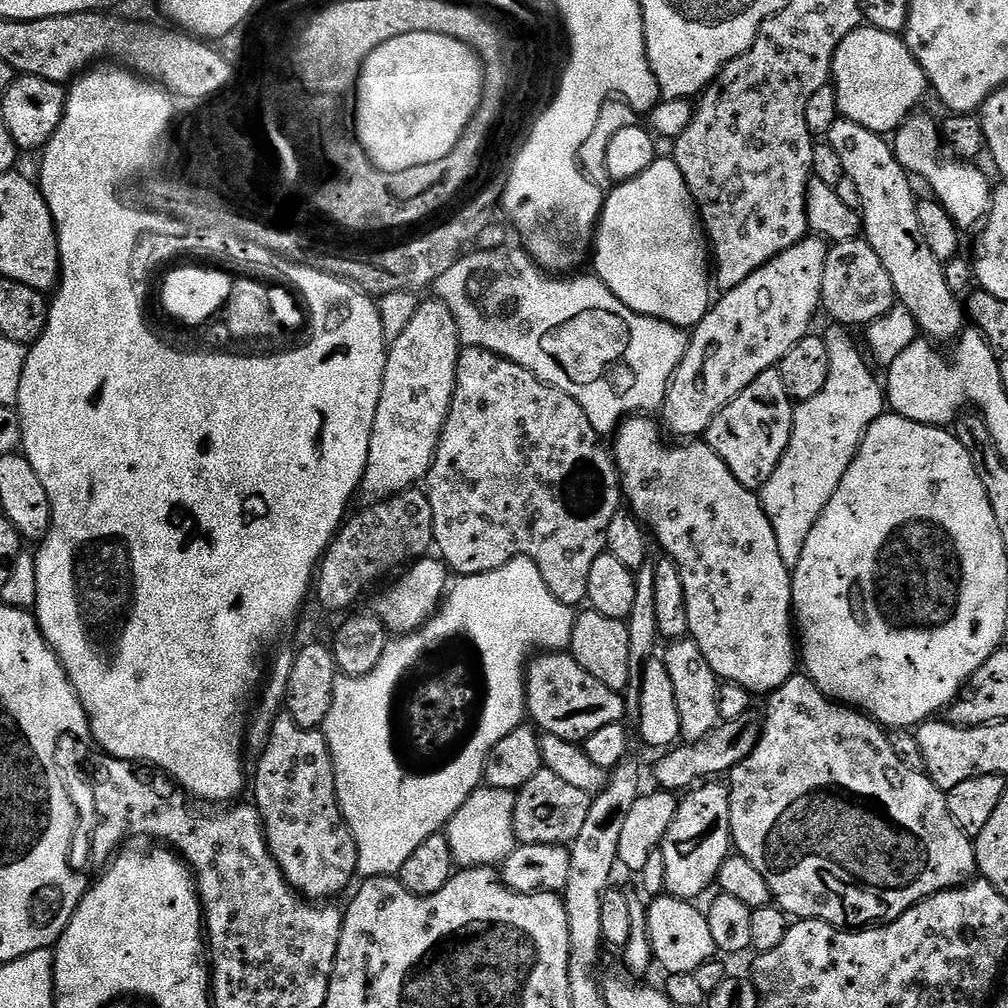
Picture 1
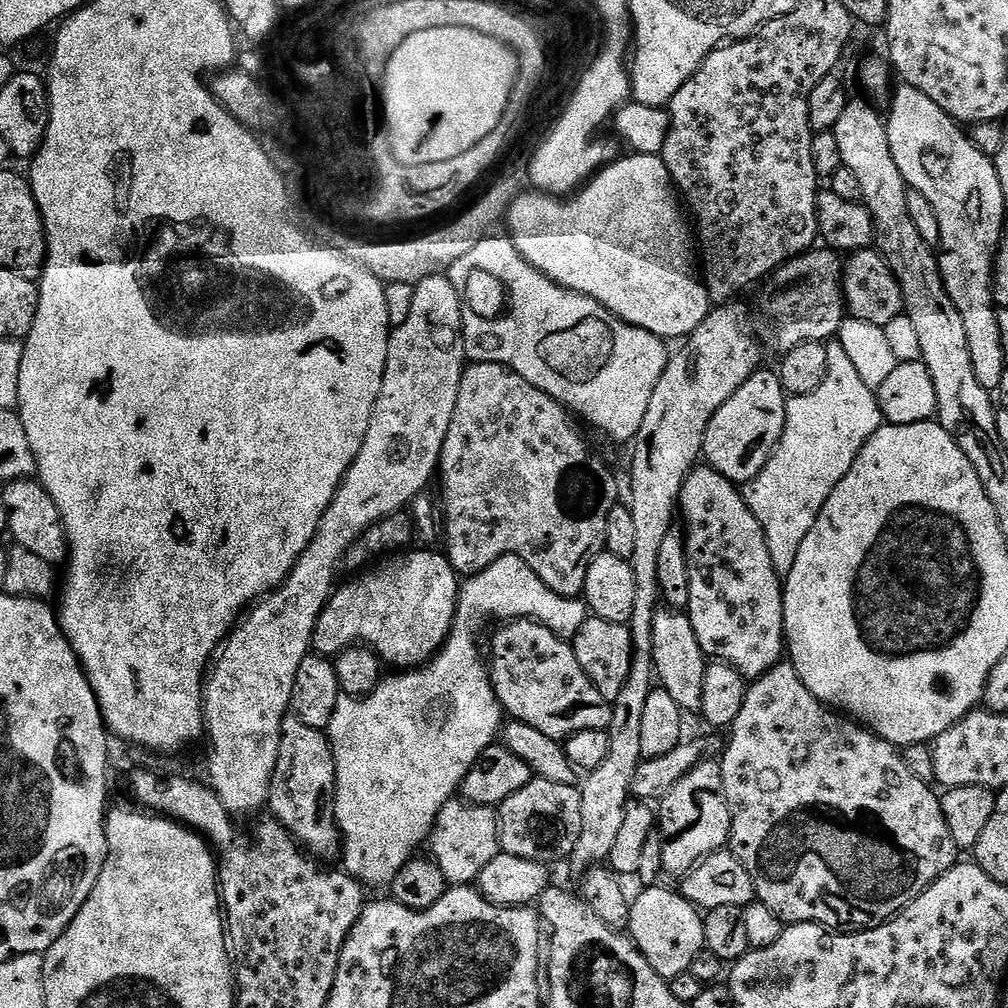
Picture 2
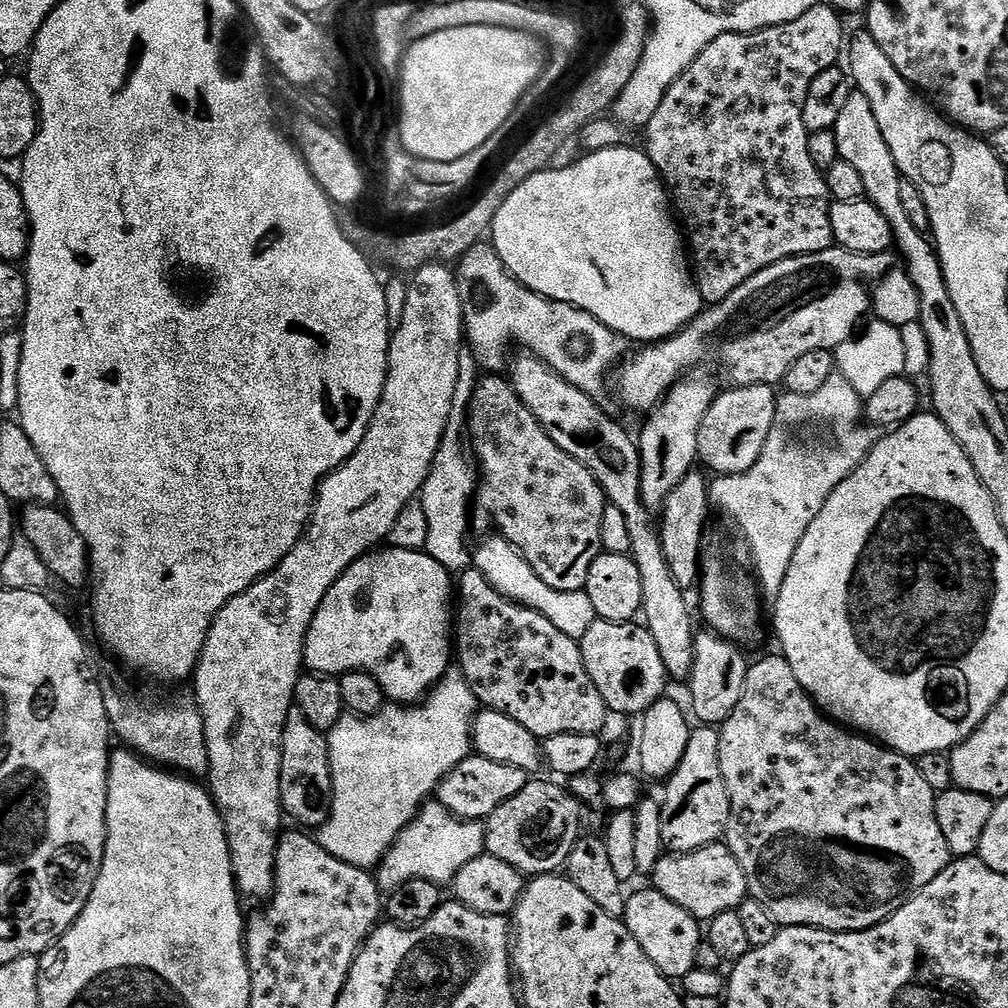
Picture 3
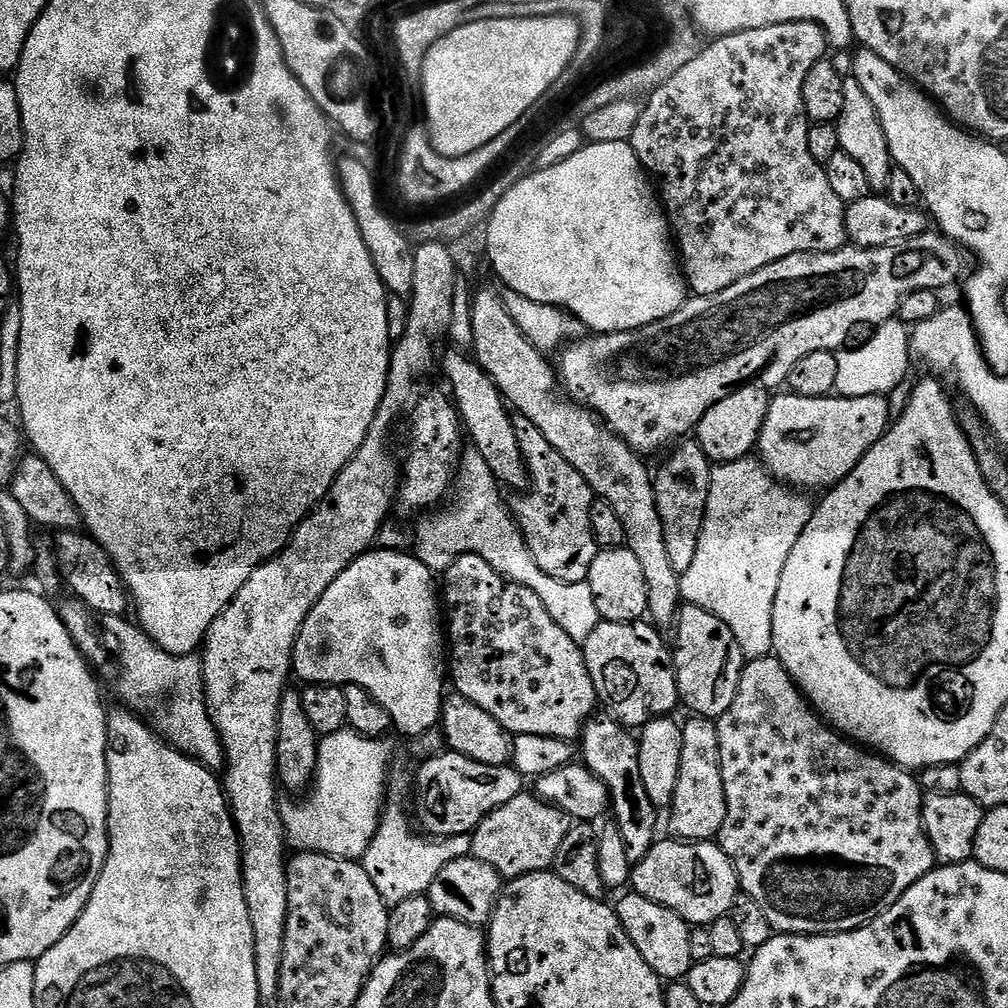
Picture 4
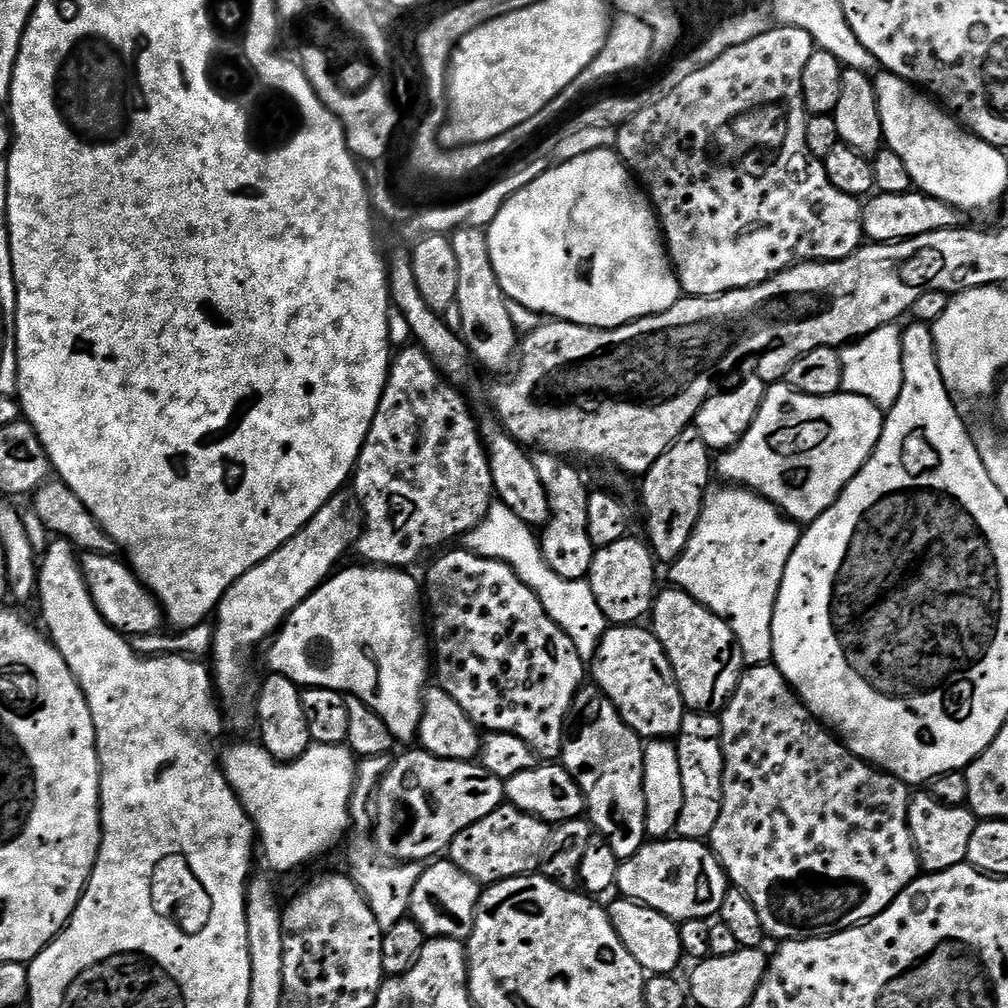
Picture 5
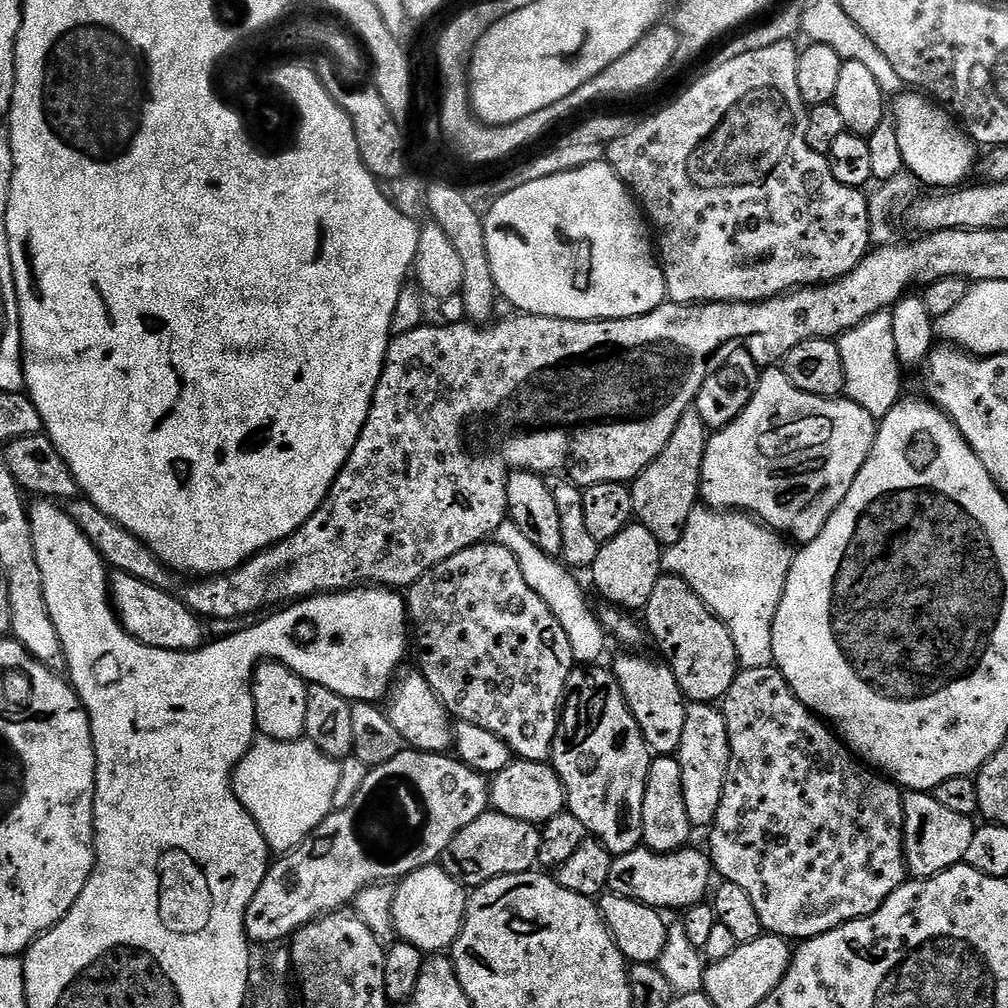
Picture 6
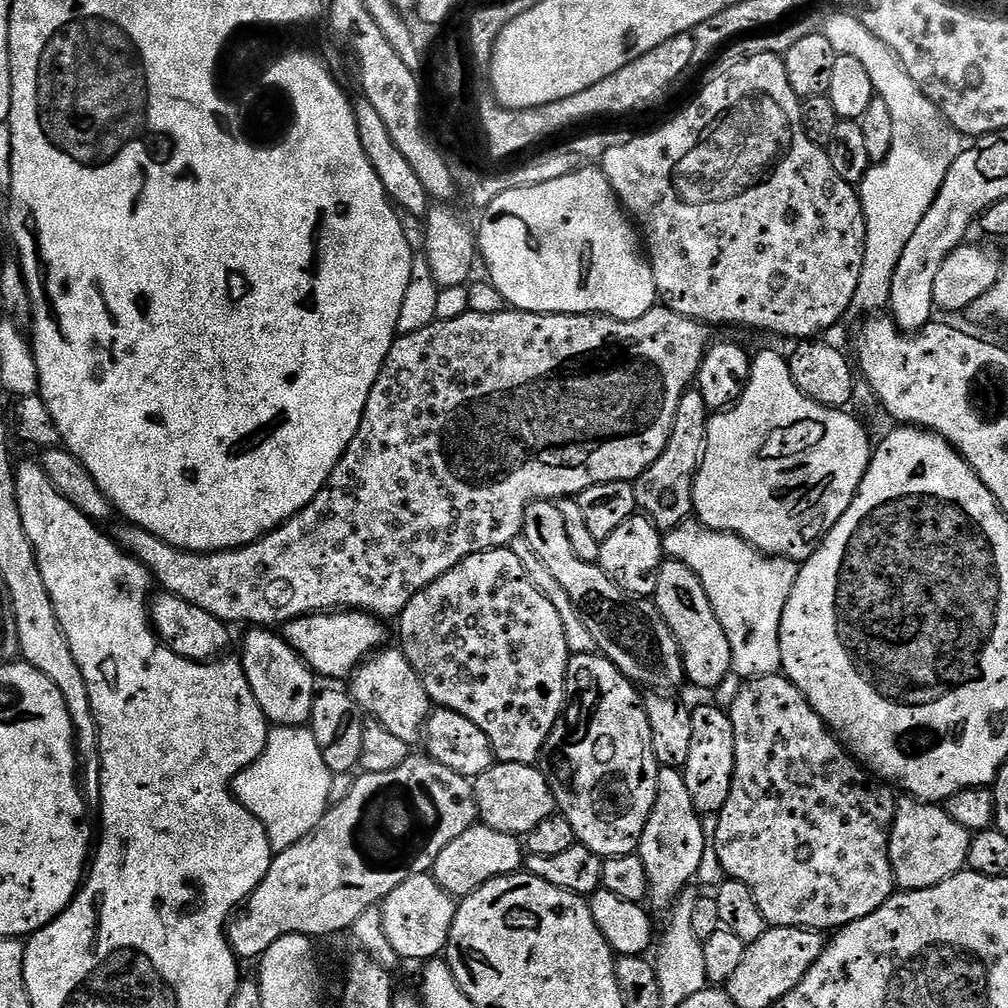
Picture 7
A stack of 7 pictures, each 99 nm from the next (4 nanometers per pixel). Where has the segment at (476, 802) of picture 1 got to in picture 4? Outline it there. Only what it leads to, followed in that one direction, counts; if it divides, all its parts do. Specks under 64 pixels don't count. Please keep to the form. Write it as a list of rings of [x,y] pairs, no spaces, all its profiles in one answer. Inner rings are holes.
[[[398,806],[385,807],[378,830],[362,857],[370,882],[374,882],[378,894],[382,894],[384,903],[389,906],[403,902],[406,898],[427,894],[430,882],[434,882],[434,878],[442,874],[445,866],[450,866],[450,862],[469,855],[472,851],[471,835],[429,838],[419,831],[416,833],[408,829],[407,815],[409,813]]]

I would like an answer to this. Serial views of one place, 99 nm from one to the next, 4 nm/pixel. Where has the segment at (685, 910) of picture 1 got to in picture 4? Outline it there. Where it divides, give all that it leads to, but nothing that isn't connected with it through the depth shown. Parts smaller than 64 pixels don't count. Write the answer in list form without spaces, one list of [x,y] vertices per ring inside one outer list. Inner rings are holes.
[[[629,891],[614,904],[616,917],[620,925],[626,930],[630,942],[646,958],[646,966],[654,970],[654,974],[664,982],[680,982],[692,969],[694,961],[690,958],[690,934],[692,928],[688,921],[683,920],[674,910],[666,906],[658,906],[658,902],[650,902],[650,898],[640,896],[634,891]]]

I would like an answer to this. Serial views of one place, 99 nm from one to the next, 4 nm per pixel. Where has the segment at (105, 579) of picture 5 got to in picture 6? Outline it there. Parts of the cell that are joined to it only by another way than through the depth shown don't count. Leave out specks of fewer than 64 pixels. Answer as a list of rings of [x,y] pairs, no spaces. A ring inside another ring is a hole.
[[[113,571],[110,576],[110,599],[120,618],[120,625],[136,639],[151,648],[171,652],[195,652],[206,643],[206,624],[191,612],[183,600],[163,592],[125,572]]]

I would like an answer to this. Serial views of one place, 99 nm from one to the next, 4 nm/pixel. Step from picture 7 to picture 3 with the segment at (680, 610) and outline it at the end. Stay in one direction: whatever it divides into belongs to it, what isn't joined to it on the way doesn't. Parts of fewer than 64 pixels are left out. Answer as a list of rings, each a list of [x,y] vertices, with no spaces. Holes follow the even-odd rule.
[[[711,630],[696,632],[694,642],[694,666],[692,675],[686,681],[688,692],[692,695],[691,715],[697,716],[699,723],[704,726],[719,726],[738,706],[738,698],[742,698],[742,686],[746,682],[749,661],[733,641],[717,636]],[[740,651],[740,652],[739,652]]]

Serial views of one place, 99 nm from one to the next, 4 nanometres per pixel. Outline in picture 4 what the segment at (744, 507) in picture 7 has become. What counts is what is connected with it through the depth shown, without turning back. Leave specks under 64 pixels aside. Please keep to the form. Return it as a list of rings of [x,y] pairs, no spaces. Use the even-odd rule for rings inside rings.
[[[795,394],[780,396],[771,401],[764,425],[760,431],[759,455],[762,463],[781,484],[796,490],[824,488],[831,490],[845,480],[858,466],[858,462],[875,446],[890,427],[888,400],[883,396],[819,396],[806,398]]]

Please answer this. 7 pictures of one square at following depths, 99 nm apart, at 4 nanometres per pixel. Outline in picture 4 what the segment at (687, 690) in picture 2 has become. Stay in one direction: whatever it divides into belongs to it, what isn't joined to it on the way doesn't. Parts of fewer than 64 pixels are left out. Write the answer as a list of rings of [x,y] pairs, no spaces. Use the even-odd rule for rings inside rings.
[[[477,291],[472,298],[472,320],[476,363],[487,376],[492,377],[492,381],[498,386],[500,395],[504,397],[505,401],[519,415],[534,422],[534,426],[538,426],[538,430],[542,430],[542,438],[546,438],[546,442],[550,442],[550,446],[554,446],[554,450],[558,450],[558,454],[562,454],[562,458],[566,458],[566,462],[570,462],[570,466],[574,466],[574,470],[578,470],[578,474],[582,474],[582,478],[586,478],[593,493],[599,499],[605,500],[614,510],[614,514],[618,514],[618,518],[622,518],[624,543],[638,558],[638,562],[642,566],[642,574],[646,574],[646,598],[651,623],[660,630],[671,629],[675,625],[676,617],[682,607],[680,573],[674,570],[674,566],[670,566],[670,557],[666,555],[662,518],[658,514],[656,505],[654,476],[651,471],[648,473],[647,466],[640,461],[643,460],[641,453],[634,451],[621,436],[616,435],[611,428],[601,423],[591,410],[565,395],[558,383],[557,371],[553,365],[551,368],[544,361],[547,360],[545,353],[539,352],[528,341],[526,334],[522,334],[522,330],[516,325],[514,318],[510,318],[503,299],[499,295],[496,297],[492,292]]]

